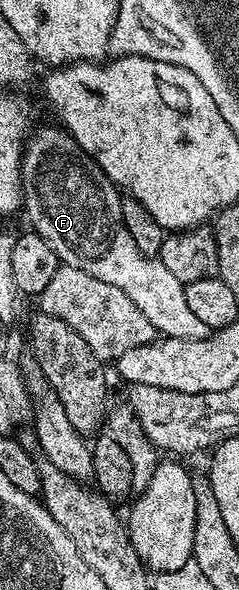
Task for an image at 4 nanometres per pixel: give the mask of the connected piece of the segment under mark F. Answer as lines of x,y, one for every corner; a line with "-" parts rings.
44,126
37,134
35,131
27,139
24,157
20,159
22,210
32,221
31,229
54,248
63,265
82,268
82,272
90,272
90,276
98,276
98,280
106,280
106,284
126,292
138,312
154,324
157,335
205,338
210,331
186,305
184,283
170,273
159,257
142,253
134,244
134,236
130,236
122,216
121,191
106,177
104,169
81,150
72,135
56,126

